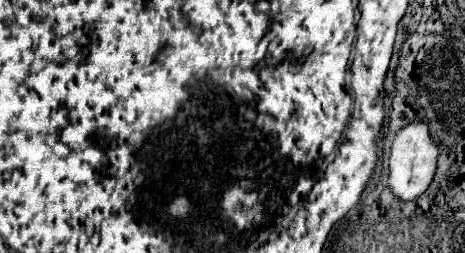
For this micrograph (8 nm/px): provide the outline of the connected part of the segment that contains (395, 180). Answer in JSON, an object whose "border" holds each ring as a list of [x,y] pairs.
{"border":[[[412,122],[404,130],[398,132],[392,144],[392,154],[390,154],[390,188],[400,196],[402,200],[414,200],[418,198],[428,186],[430,180],[436,172],[436,158],[438,158],[438,148],[430,140],[428,126],[422,122]]]}

